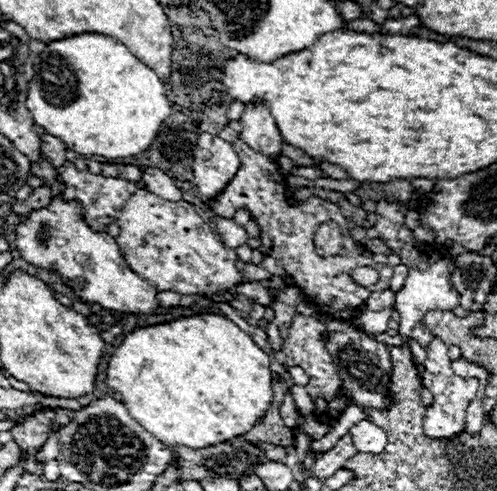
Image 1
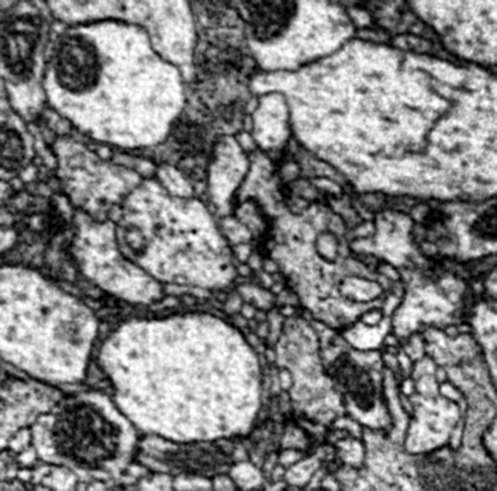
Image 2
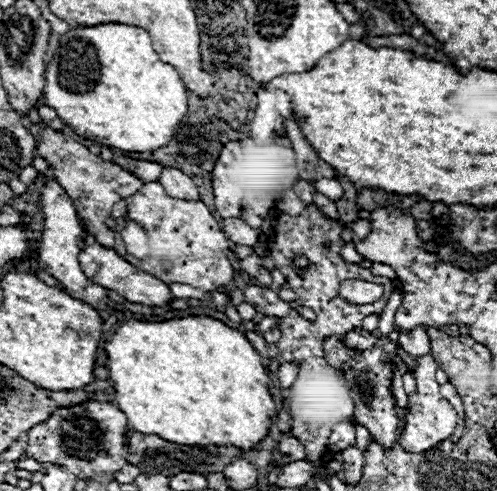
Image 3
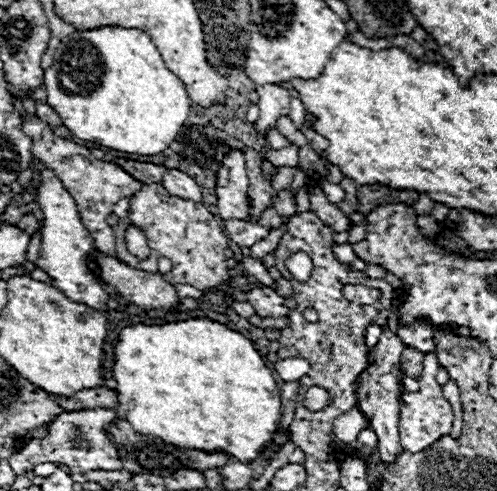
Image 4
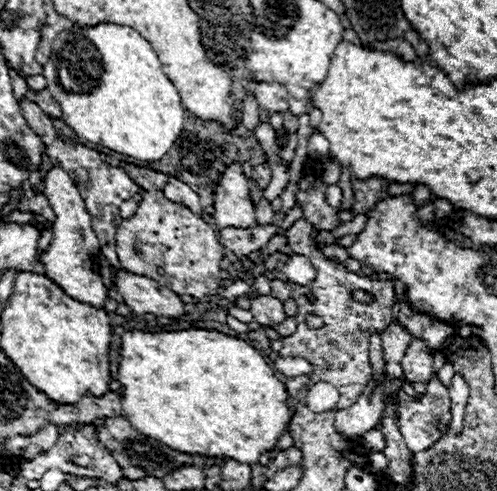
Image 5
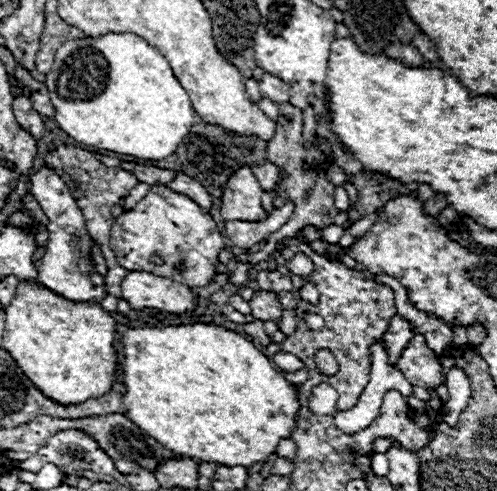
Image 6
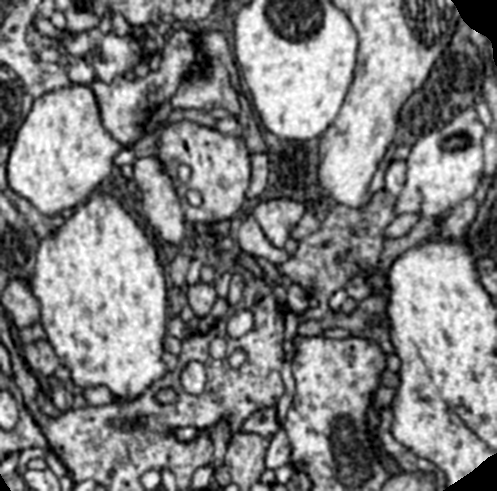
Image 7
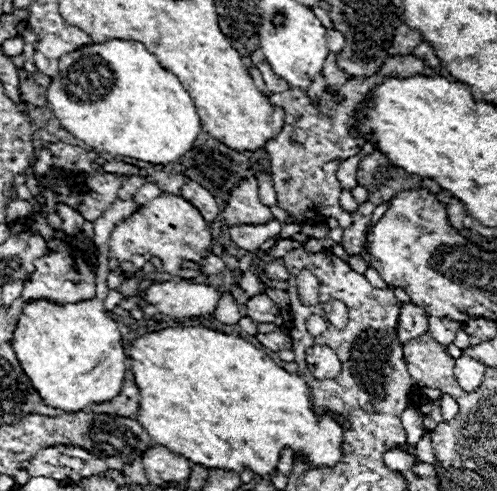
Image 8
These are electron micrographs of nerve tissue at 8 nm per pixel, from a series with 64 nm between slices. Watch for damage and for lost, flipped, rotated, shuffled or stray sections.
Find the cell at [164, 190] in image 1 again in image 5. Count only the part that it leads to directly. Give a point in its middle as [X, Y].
[177, 191]

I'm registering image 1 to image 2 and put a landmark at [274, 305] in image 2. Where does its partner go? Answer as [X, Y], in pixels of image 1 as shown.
[280, 302]

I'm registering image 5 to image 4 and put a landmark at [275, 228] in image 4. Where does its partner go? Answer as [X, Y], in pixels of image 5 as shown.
[272, 233]

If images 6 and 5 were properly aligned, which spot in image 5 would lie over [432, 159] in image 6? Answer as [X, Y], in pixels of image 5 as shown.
[427, 155]

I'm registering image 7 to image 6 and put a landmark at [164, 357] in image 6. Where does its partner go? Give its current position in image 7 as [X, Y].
[106, 235]

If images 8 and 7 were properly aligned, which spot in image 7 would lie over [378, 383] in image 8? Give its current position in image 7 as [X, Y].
[208, 431]

